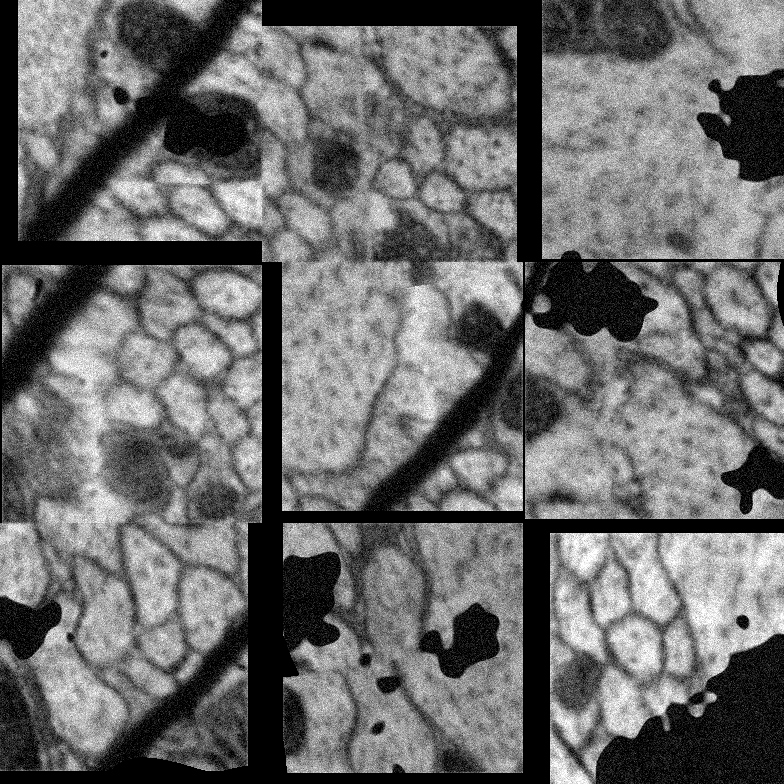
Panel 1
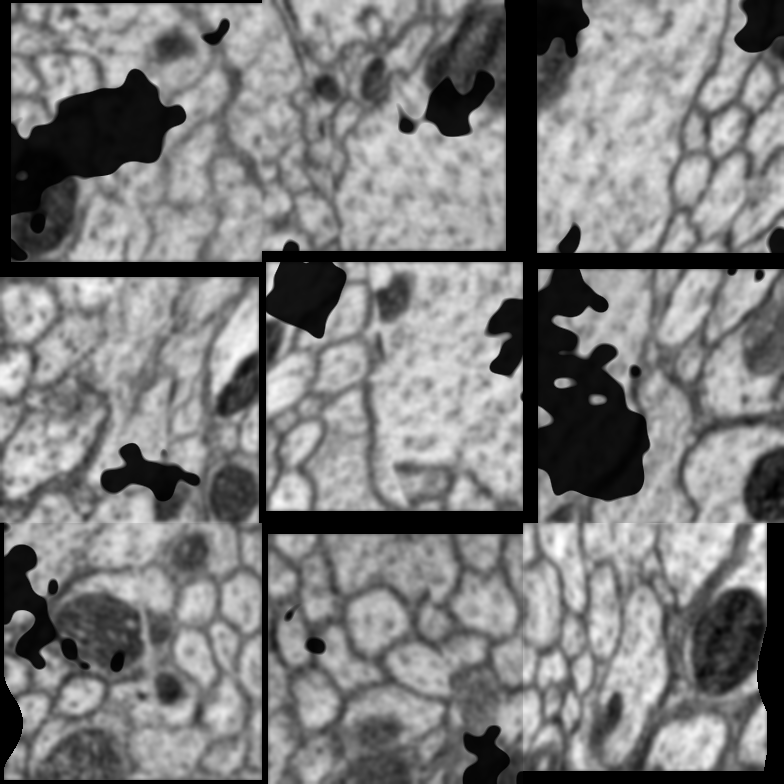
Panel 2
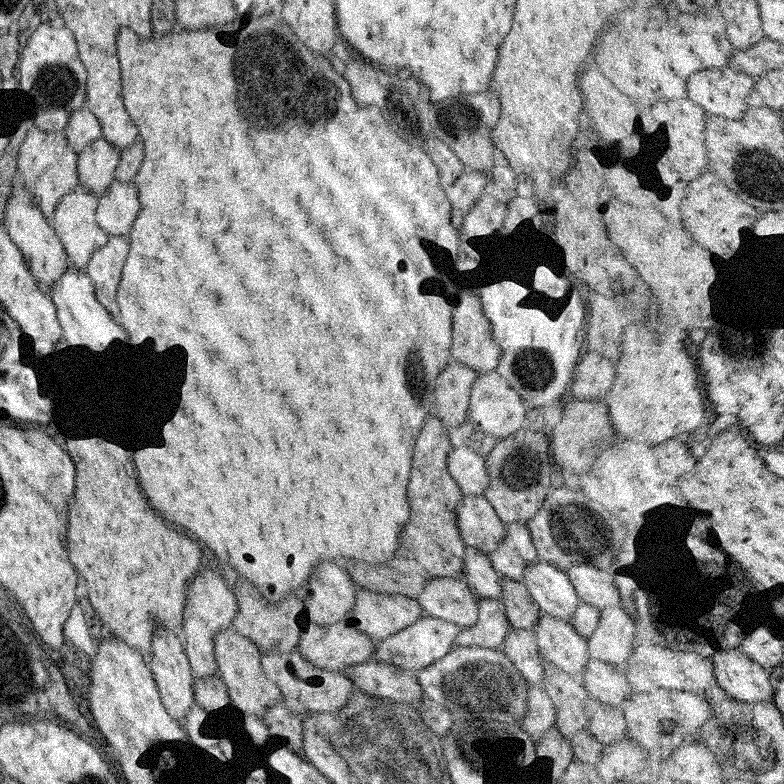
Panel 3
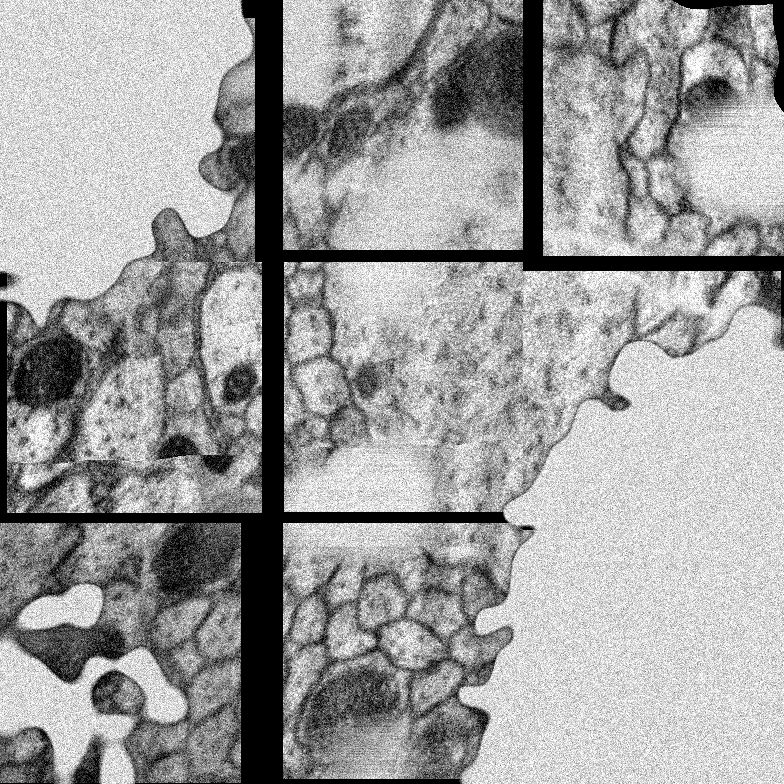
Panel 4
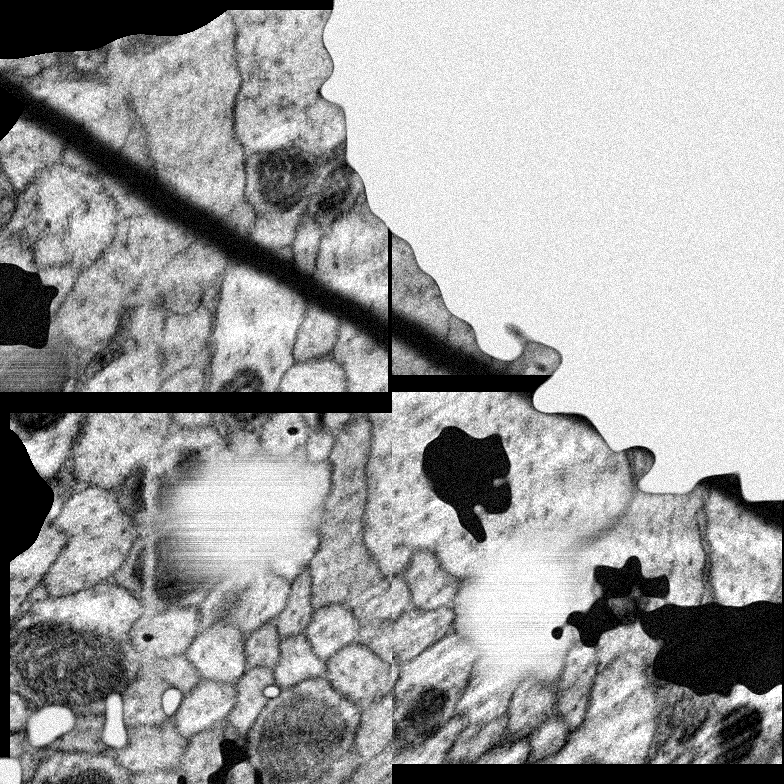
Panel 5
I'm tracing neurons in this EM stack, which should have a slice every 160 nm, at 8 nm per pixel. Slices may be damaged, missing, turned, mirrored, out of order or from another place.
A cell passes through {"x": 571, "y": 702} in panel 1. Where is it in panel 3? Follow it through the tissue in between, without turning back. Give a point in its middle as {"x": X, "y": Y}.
{"x": 43, "y": 258}

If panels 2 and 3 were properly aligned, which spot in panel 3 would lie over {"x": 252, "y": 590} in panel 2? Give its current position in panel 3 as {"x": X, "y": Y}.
{"x": 521, "y": 567}

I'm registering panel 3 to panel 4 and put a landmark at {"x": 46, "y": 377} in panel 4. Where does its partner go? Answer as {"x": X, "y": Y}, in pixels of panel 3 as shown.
{"x": 761, "y": 359}

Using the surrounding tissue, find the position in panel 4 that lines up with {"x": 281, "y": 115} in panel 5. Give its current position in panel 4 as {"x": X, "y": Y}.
{"x": 248, "y": 109}

